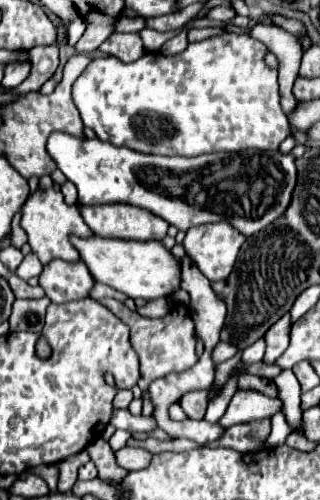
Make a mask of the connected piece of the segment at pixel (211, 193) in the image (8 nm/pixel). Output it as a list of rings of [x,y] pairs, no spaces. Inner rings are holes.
[[[54,132],[48,138],[48,154],[76,186],[78,206],[136,204],[184,232],[196,224],[220,222],[222,218],[244,236],[260,232],[260,228],[266,228],[284,214],[296,186],[294,156],[276,150],[216,152],[180,158],[142,154],[98,138],[80,140],[64,132]],[[168,186],[174,186],[176,194],[170,194]]]

